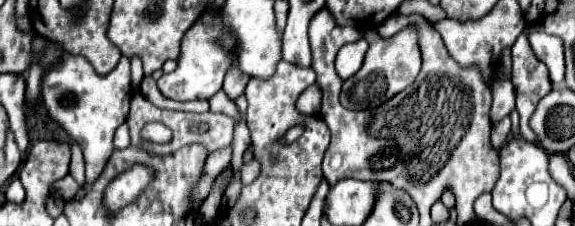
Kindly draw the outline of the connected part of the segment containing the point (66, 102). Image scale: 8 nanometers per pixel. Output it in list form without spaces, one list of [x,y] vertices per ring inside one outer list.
[[[65,54],[59,64],[49,68],[41,78],[41,96],[47,114],[57,122],[83,150],[87,164],[87,186],[99,178],[111,152],[113,134],[127,120],[131,100],[129,58],[121,56],[119,64],[107,76],[97,76],[93,66],[83,56]]]

